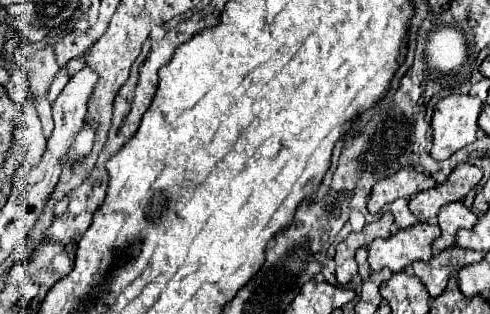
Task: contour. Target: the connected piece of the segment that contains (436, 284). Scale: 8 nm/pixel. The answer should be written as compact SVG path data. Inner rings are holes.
M437 258L431 260L431 262L415 262L413 264L413 270L415 270L415 276L425 284L427 292L437 298L445 286L447 286L447 280L451 276L451 268L443 268L445 264L439 264Z

